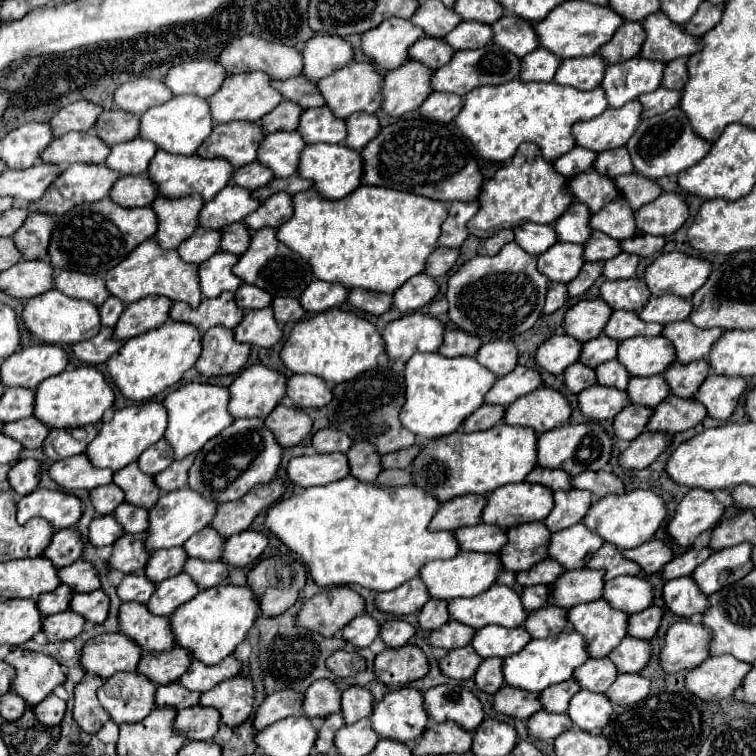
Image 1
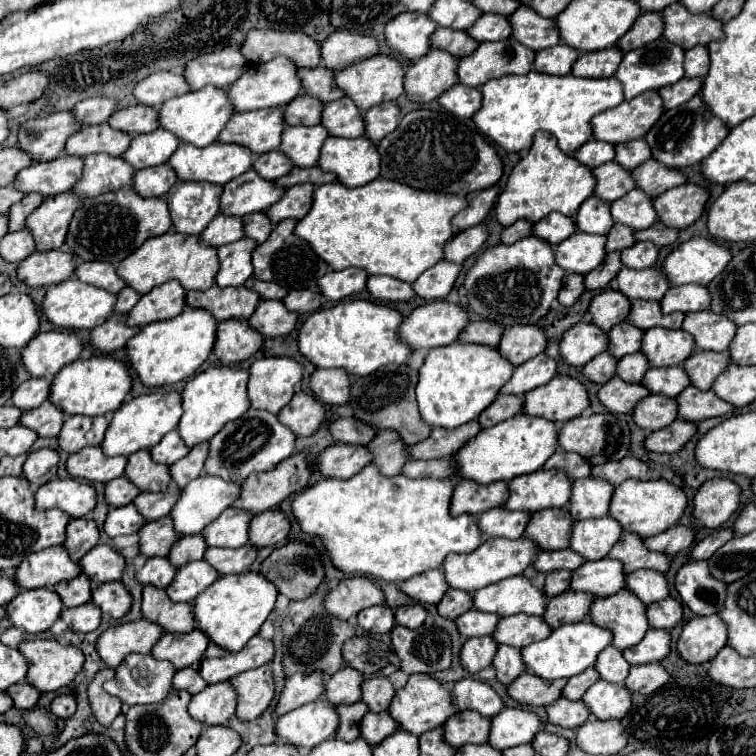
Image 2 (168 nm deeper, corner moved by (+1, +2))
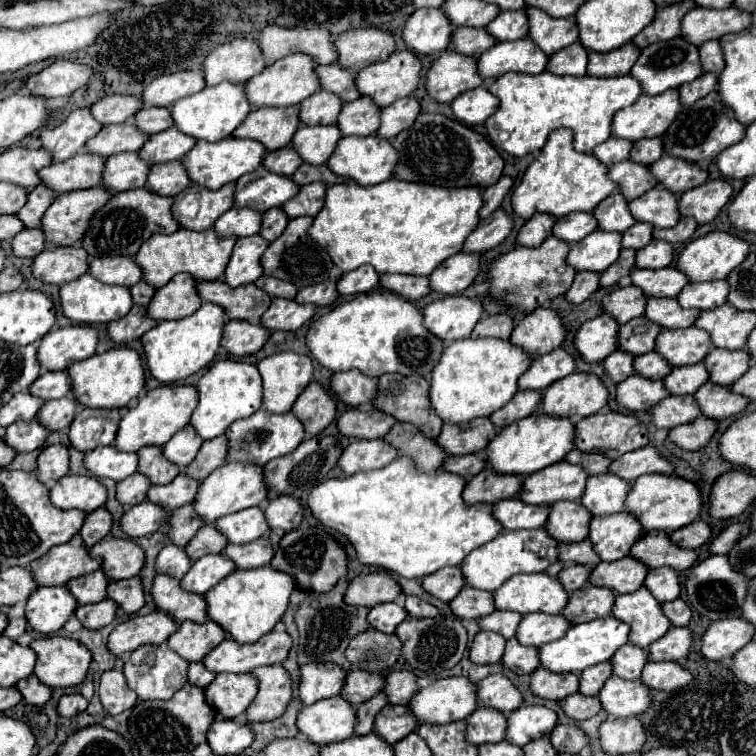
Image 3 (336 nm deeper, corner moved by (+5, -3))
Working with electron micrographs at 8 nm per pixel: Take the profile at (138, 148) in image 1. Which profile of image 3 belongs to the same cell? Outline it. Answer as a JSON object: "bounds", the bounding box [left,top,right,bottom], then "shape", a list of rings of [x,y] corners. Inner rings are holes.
{"bounds":[138,126,196,164],"shape":[[[174,126],[160,132],[160,134],[152,134],[146,144],[138,150],[138,156],[146,162],[146,164],[162,164],[162,162],[172,162],[172,160],[180,160],[196,142],[192,142],[192,138],[188,138],[186,134],[180,134]]]}

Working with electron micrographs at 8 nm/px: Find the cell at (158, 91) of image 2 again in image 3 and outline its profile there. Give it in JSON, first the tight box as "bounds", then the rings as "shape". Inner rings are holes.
{"bounds":[142,70,204,106],"shape":[[[186,70],[186,72],[172,72],[158,76],[152,80],[144,92],[142,102],[146,106],[172,106],[172,102],[196,94],[204,88],[204,78],[200,78],[200,70]]]}

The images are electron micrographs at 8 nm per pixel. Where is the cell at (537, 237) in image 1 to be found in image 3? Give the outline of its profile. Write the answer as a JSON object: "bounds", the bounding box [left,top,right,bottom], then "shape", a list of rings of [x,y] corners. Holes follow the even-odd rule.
{"bounds":[552,212,596,244],"shape":[[[576,212],[576,214],[568,214],[564,218],[558,218],[554,222],[552,234],[568,244],[574,244],[594,230],[596,230],[596,218],[588,212]]]}

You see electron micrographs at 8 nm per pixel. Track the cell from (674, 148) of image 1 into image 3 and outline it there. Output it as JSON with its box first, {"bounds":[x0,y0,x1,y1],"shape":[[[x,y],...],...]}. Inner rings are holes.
{"bounds":[662,92,744,162],"shape":[[[710,92],[708,96],[700,98],[688,108],[682,108],[676,116],[676,120],[670,124],[670,128],[662,134],[662,144],[664,144],[664,154],[682,158],[688,162],[706,162],[714,160],[724,148],[732,146],[738,142],[740,136],[744,136],[744,126],[732,118],[732,110],[720,102],[720,96],[716,92]]]}

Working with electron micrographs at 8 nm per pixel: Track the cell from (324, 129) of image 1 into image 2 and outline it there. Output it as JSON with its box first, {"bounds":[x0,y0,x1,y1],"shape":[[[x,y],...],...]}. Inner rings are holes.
{"bounds":[322,97,364,137],"shape":[[[342,97],[338,101],[326,103],[322,125],[336,137],[362,137],[364,135],[364,119],[362,111],[354,105],[350,97]]]}

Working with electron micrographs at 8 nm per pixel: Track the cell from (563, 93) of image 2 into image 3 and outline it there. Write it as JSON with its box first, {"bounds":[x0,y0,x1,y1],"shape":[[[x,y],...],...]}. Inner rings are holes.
{"bounds":[484,72,640,156],"shape":[[[508,72],[496,78],[488,88],[498,100],[498,110],[484,122],[492,144],[512,156],[526,156],[544,146],[548,134],[556,128],[574,132],[574,148],[590,152],[594,146],[610,138],[610,122],[614,112],[634,104],[640,96],[640,84],[634,78],[596,78],[596,76],[554,76],[540,72],[538,76]]]}

